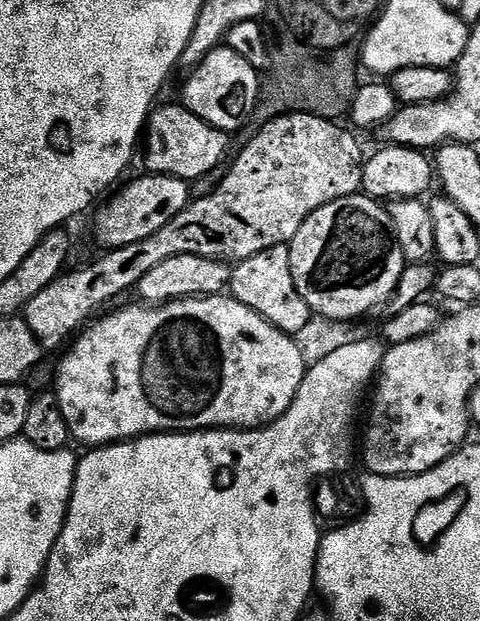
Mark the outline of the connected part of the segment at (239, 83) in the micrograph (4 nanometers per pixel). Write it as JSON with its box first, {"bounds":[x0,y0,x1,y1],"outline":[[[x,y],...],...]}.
{"bounds":[183,48,263,132],"outline":[[[228,48],[213,50],[186,78],[189,79],[185,82],[185,98],[183,98],[183,105],[195,116],[199,116],[207,124],[211,124],[215,128],[226,132],[234,132],[233,130],[243,129],[244,126],[248,124],[249,118],[251,122],[257,108],[257,100],[261,97],[263,82],[259,77],[257,69],[247,60],[243,60],[243,56],[239,56],[239,52]]]}

